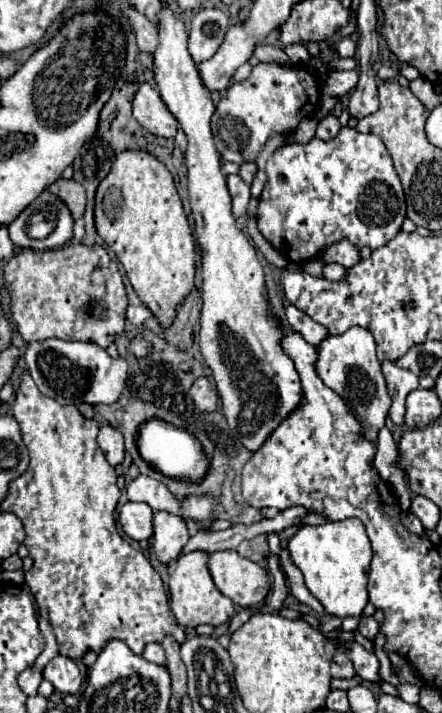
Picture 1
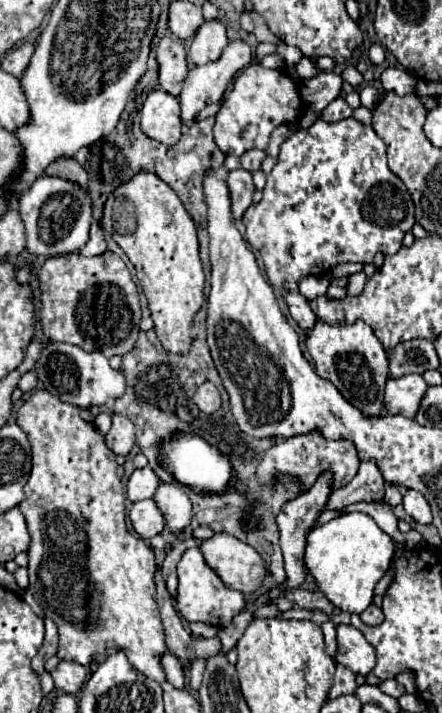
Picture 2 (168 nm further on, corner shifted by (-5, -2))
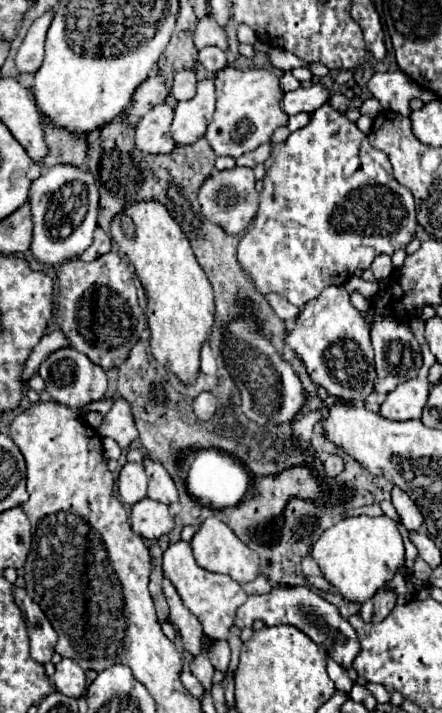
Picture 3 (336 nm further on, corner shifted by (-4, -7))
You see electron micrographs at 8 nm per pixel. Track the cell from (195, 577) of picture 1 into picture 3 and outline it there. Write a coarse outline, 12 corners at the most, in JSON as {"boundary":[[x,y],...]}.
{"boundary":[[184,540],[166,548],[164,576],[210,640],[226,640],[246,592],[200,568]]}

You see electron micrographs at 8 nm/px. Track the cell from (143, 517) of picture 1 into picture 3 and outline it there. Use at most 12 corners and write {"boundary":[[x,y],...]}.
{"boundary":[[144,498],[132,506],[136,534],[158,540],[174,518],[166,504]]}

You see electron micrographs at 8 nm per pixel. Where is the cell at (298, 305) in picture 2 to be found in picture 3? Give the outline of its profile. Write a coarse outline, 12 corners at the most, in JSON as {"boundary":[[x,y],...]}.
{"boundary":[[266,294],[276,316],[294,320],[300,308],[292,306],[278,294]]}

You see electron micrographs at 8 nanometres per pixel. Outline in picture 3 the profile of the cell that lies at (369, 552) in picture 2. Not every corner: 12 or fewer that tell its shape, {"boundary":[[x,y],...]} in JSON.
{"boundary":[[350,516],[310,556],[352,602],[372,598],[404,564],[388,516]]}

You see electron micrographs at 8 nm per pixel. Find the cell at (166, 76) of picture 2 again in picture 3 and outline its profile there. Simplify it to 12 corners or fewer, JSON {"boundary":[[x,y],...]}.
{"boundary":[[178,70],[172,82],[176,100],[196,96],[196,72]]}

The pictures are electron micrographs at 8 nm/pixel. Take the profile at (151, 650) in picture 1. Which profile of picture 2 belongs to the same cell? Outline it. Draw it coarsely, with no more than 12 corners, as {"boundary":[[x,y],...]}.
{"boundary":[[171,653],[161,655],[161,667],[169,683],[185,687],[185,671]]}

